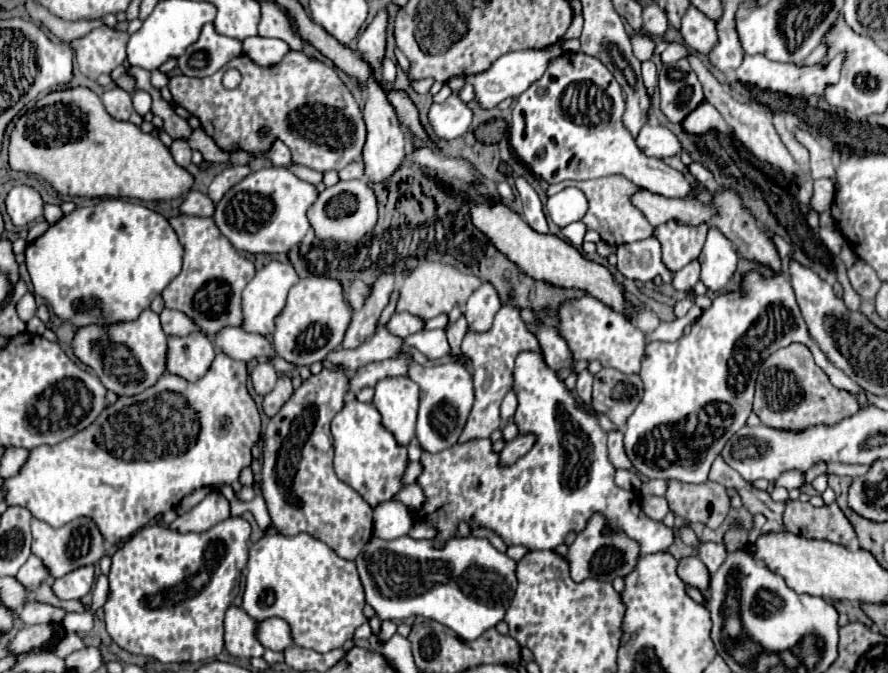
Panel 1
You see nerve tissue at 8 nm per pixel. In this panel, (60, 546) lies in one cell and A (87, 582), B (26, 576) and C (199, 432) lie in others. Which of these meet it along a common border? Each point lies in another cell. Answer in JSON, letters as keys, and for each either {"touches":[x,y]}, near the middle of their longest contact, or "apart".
{"A":{"touches":[74,569]},"B":{"touches":[44,565]},"C":{"touches":[71,521]}}

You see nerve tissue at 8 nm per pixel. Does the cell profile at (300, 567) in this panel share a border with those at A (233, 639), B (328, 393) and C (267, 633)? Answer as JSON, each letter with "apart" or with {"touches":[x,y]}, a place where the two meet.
{"A":{"touches":[248,614]},"B":{"touches":[320,541]},"C":{"touches":[283,620]}}

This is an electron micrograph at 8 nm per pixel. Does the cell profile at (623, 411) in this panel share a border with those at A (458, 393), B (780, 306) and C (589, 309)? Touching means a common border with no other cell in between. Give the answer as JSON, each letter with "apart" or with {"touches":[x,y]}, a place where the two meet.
{"A":"apart","B":{"touches":[638,402]},"C":{"touches":[620,371]}}

